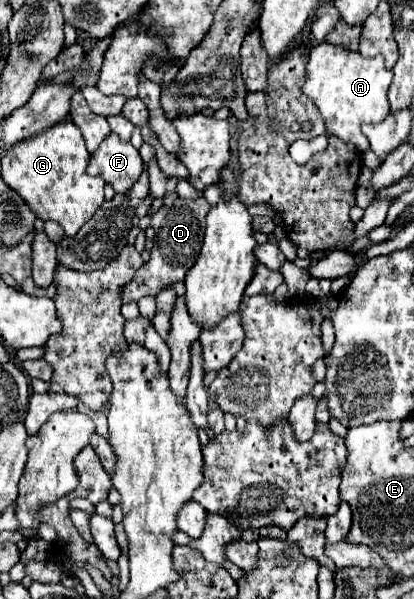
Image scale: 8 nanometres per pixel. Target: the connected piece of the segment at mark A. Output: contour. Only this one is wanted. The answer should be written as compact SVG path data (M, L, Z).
M319 43L309 53L307 81L303 85L303 95L313 99L323 115L329 135L339 137L345 143L353 143L359 153L369 149L367 137L361 133L365 123L381 123L389 115L387 89L393 81L393 73L385 69L381 57L365 59L349 49L337 49L337 45Z

